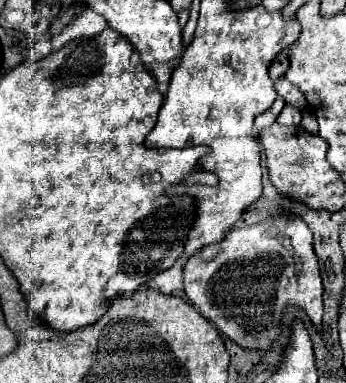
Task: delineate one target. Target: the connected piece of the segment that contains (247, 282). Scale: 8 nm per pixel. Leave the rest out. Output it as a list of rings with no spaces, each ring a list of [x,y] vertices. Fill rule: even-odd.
[[[282,215],[252,227],[232,229],[222,243],[204,247],[184,265],[184,291],[224,339],[250,351],[268,351],[280,339],[280,321],[286,307],[304,309],[322,335],[324,289],[318,257],[312,247],[312,231],[298,215]]]

